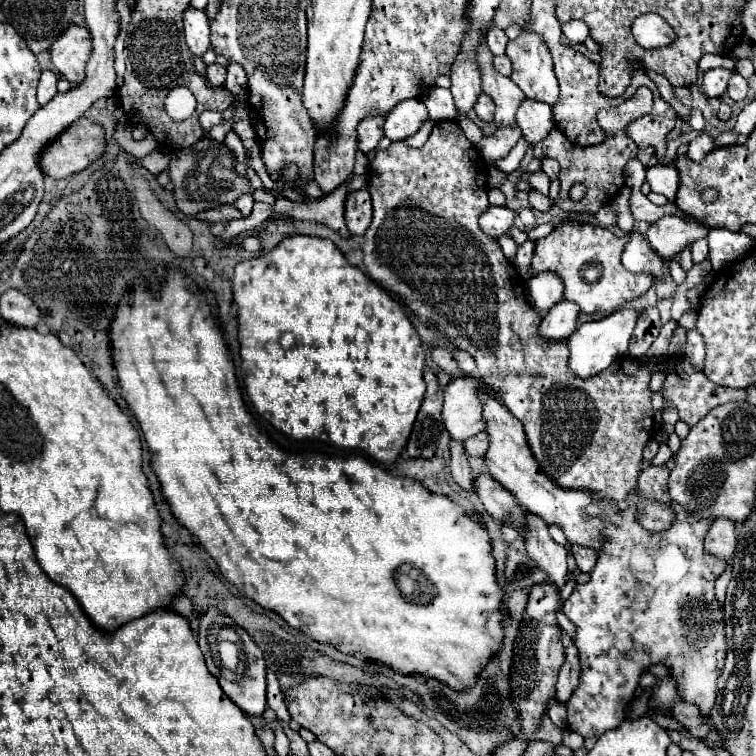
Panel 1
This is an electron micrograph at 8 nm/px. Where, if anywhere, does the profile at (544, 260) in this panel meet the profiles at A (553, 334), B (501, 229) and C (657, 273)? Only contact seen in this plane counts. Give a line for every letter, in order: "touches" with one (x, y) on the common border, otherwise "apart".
A: touches (574, 303)
B: apart
C: touches (626, 268)

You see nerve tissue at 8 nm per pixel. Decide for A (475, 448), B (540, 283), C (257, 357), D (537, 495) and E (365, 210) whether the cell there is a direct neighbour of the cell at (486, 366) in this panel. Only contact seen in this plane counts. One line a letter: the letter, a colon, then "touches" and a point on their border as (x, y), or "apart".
A: apart
B: touches (529, 300)
C: touches (376, 282)
D: touches (538, 464)
E: touches (372, 211)

